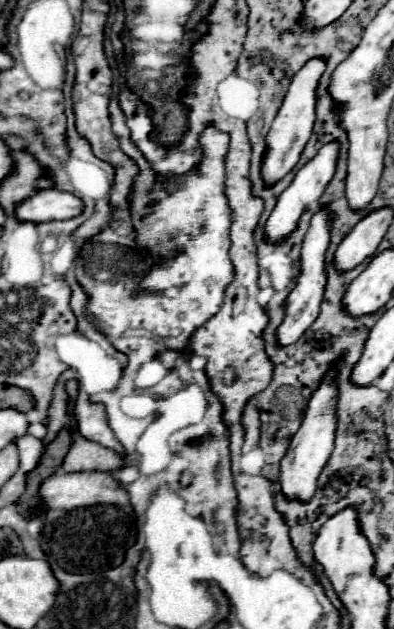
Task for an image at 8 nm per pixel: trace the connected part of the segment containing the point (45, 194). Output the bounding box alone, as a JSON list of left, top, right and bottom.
[16,189,82,223]

